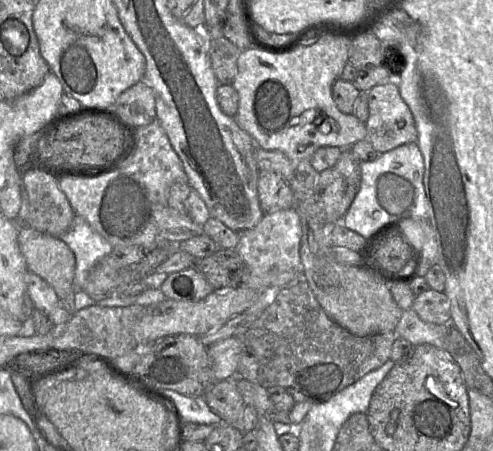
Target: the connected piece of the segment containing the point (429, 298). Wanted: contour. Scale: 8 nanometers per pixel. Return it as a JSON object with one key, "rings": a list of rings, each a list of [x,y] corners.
{"rings":[[[429,288],[414,298],[411,308],[425,322],[439,325],[451,323],[450,301],[443,291]]]}

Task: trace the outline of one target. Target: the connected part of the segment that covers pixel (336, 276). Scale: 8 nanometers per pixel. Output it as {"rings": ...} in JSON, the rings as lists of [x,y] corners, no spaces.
{"rings":[[[297,212],[302,230],[302,279],[308,283],[320,306],[332,320],[355,336],[392,333],[401,318],[402,310],[393,299],[388,284],[368,270],[344,265],[335,259],[326,229],[336,224],[314,223],[311,218]]]}

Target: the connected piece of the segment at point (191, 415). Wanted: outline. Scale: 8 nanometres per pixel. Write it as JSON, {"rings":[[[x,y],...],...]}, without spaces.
{"rings":[[[163,389],[175,402],[184,422],[200,424],[224,424],[207,405],[204,396],[186,396],[174,390]]]}

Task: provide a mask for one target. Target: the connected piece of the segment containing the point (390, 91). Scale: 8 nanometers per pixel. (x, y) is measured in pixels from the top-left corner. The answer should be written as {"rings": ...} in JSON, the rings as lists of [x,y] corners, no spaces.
{"rings":[[[397,79],[391,83],[374,86],[367,92],[369,118],[365,123],[366,139],[380,154],[399,146],[417,143],[418,132],[412,112],[400,95]]]}

